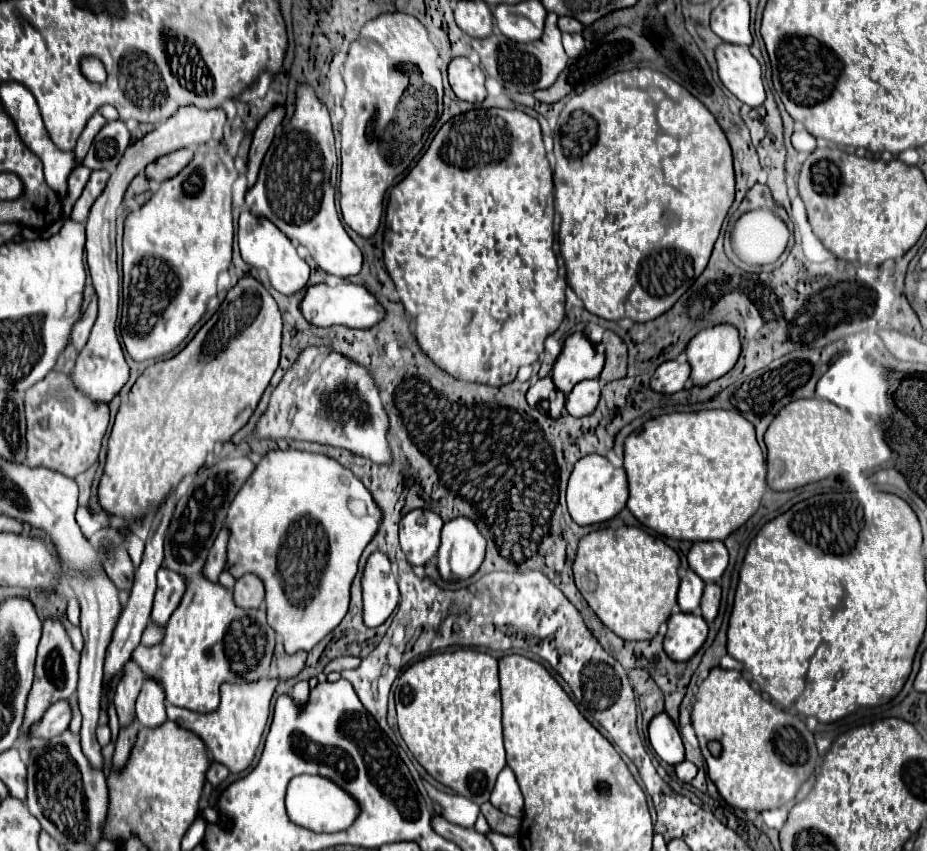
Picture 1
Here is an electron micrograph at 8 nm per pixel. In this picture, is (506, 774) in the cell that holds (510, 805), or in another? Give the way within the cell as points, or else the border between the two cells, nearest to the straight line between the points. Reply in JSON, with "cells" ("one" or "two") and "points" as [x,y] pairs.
{"cells":"one","points":[[510,791]]}

